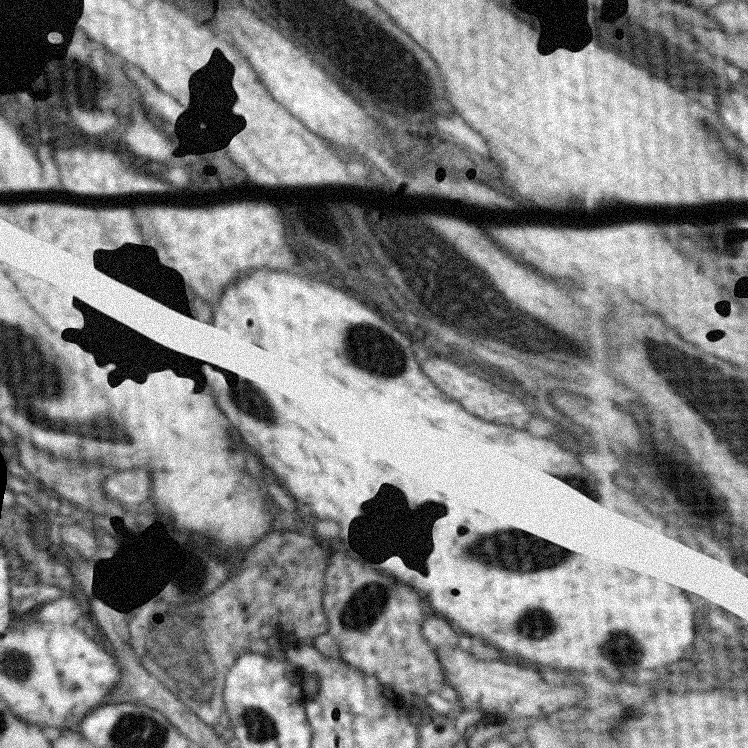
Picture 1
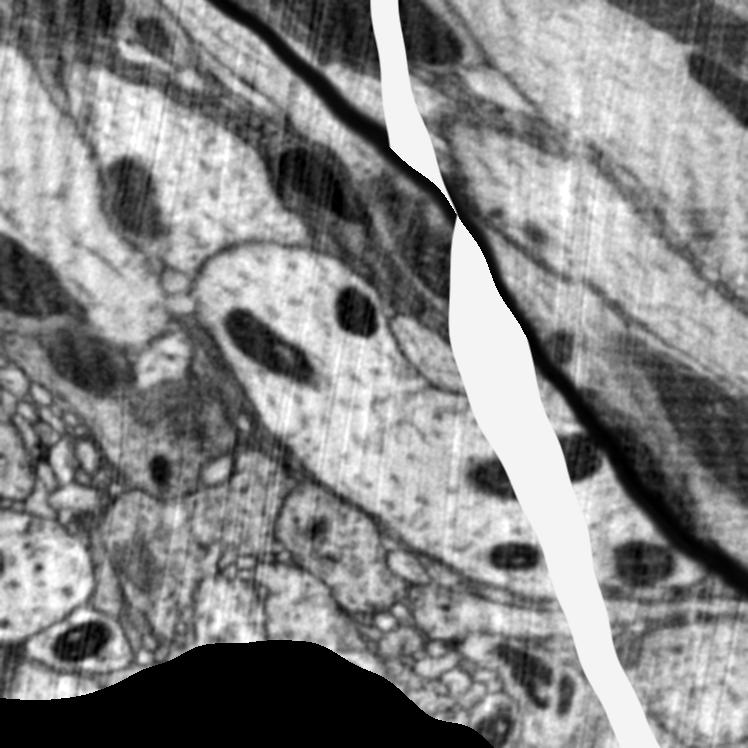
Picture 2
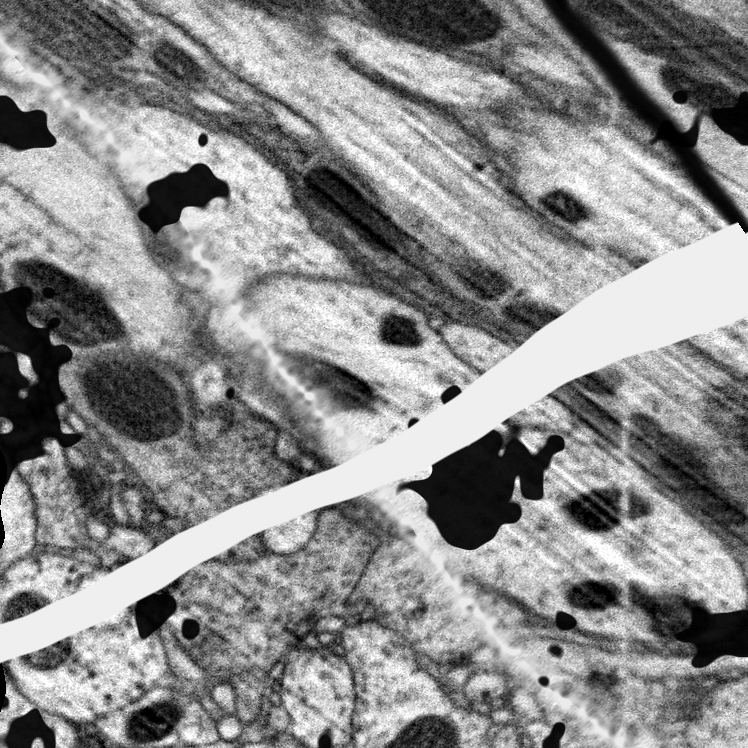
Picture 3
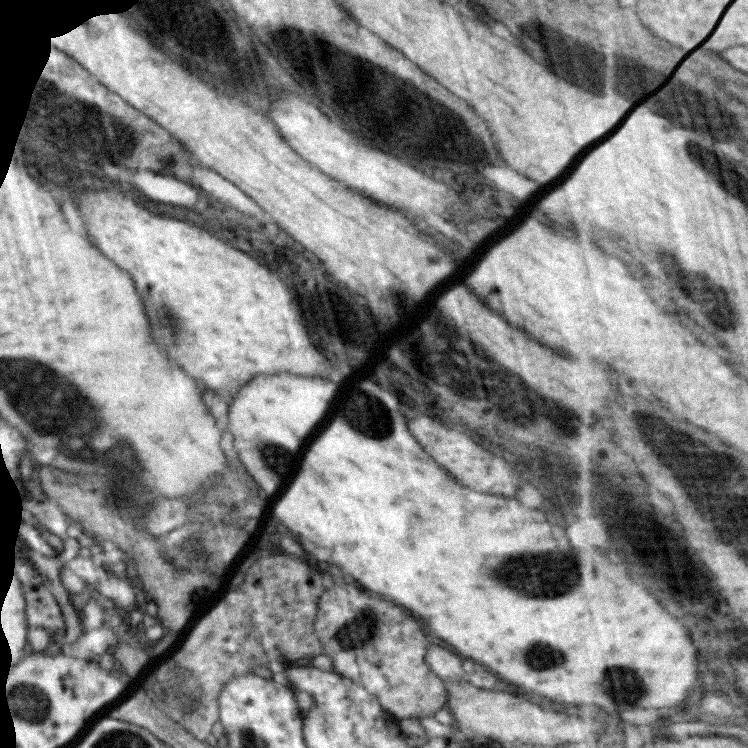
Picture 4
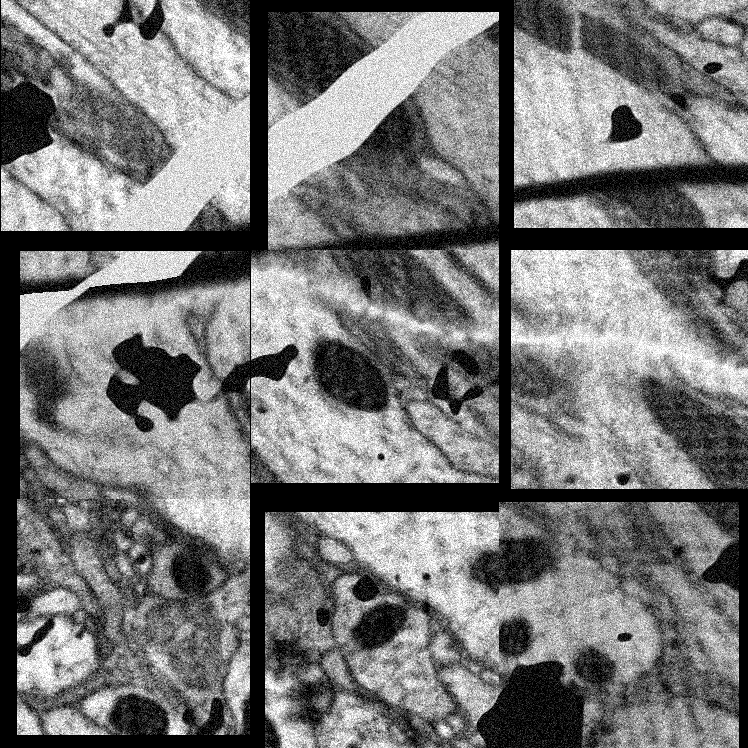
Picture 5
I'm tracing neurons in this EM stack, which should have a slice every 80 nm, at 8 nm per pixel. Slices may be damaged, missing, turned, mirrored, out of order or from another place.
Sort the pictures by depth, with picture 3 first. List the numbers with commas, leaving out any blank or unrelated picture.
3, 2, 4, 1, 5

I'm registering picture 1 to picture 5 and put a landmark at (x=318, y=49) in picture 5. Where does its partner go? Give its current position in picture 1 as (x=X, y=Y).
(x=358, y=41)

